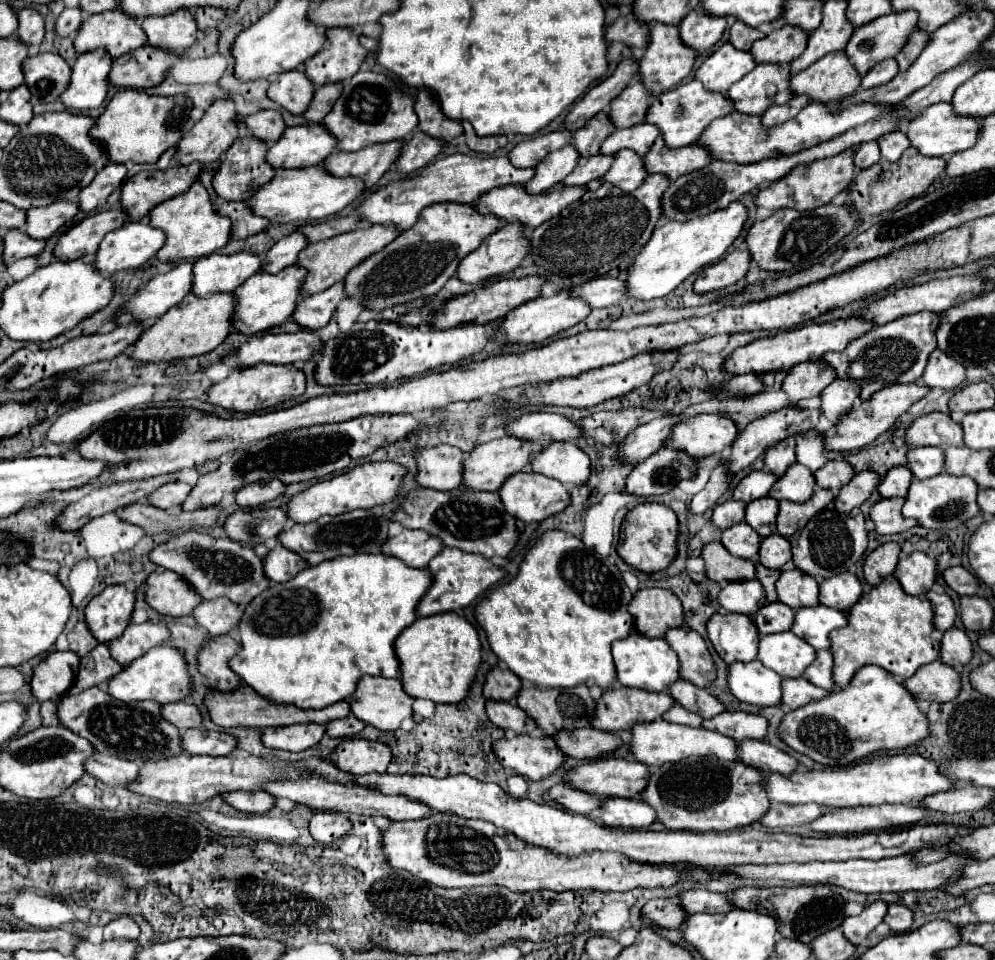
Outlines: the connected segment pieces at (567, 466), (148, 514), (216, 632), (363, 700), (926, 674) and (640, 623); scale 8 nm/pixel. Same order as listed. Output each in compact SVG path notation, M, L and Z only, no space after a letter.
M550 442L542 448L540 454L532 456L530 470L540 472L544 476L552 476L562 484L582 484L590 476L590 460L574 442Z
M134 502L132 506L118 510L116 516L124 522L144 526L148 534L156 534L162 530L178 530L188 526L210 526L214 524L220 508L204 508L196 512L178 512L178 510L158 510L154 506L144 506L140 502Z
M214 598L214 600L202 600L194 608L192 616L212 636L220 636L236 628L242 616L242 608L238 604L232 604L228 598Z
M364 676L356 684L356 694L352 694L352 698L346 698L346 702L358 720L378 730L396 730L404 718L412 716L412 698L402 690L402 682L398 678Z
M940 660L922 666L912 678L902 682L914 698L928 702L948 702L958 696L960 674Z
M642 588L628 604L636 630L648 638L664 638L670 628L682 626L682 604L664 588Z

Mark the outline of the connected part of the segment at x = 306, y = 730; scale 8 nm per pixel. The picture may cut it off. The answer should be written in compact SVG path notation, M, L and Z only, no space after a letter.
M294 724L286 728L266 728L262 732L262 744L268 748L280 748L288 752L302 752L312 748L324 736L322 724Z

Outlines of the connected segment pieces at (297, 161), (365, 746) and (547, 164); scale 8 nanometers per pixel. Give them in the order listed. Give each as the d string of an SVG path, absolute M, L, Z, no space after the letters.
M320 124L286 128L276 144L270 146L266 160L274 168L304 168L324 164L336 150L336 138Z
M362 738L344 740L328 758L328 762L332 762L336 768L350 774L382 774L386 772L390 760L392 752L386 744Z
M568 144L556 152L550 152L536 166L536 176L526 184L526 190L530 194L538 194L538 192L552 188L554 184L562 182L578 166L578 160L580 160L580 154L572 144Z

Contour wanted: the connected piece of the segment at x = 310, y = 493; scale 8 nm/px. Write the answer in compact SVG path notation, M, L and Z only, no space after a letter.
M370 462L362 466L354 466L348 472L334 476L332 480L316 482L304 492L292 496L288 500L288 518L294 522L312 522L324 514L338 516L358 508L372 508L390 502L396 496L400 480L404 476L404 468L394 462Z

